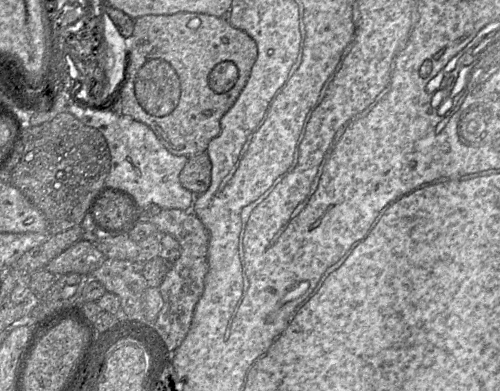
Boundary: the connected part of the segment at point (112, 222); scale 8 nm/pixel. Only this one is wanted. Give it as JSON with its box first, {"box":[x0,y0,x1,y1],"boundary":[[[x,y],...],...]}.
{"box":[90,188,137,228],"boundary":[[[105,188],[95,197],[90,212],[95,223],[106,228],[120,228],[133,223],[137,207],[116,188]]]}

